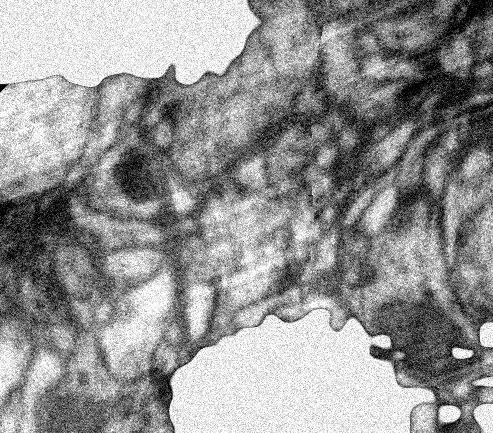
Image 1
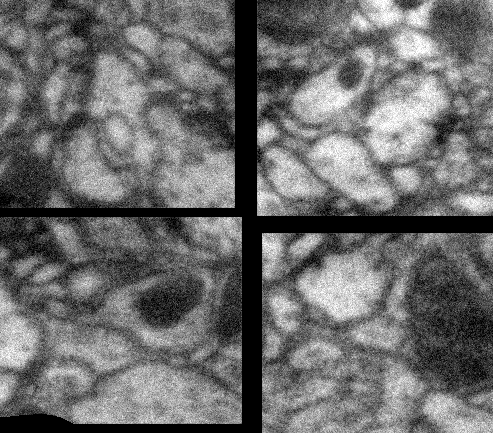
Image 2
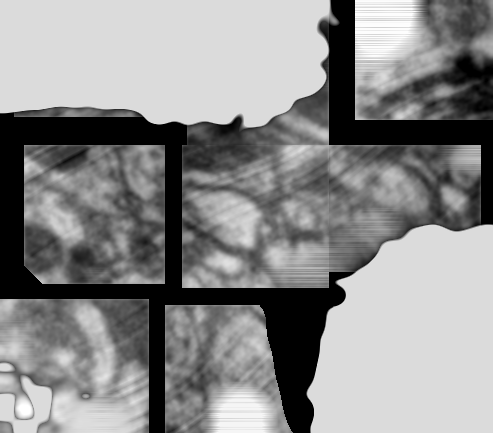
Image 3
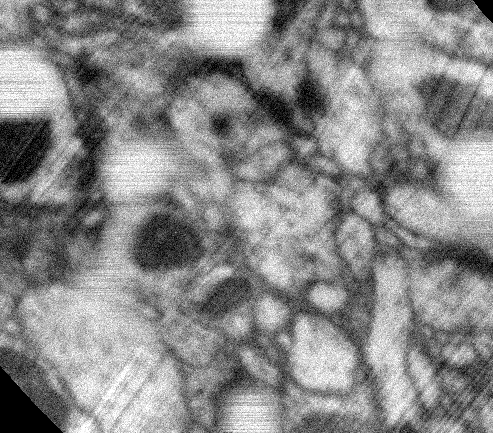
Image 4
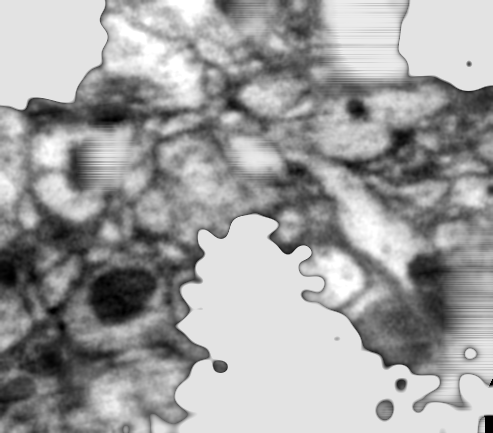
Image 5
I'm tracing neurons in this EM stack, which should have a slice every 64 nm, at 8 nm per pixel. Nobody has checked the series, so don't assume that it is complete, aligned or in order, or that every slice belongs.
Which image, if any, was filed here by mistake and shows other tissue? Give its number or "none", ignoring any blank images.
none

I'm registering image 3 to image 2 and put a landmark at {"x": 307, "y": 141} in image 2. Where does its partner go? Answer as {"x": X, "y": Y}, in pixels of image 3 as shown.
{"x": 434, "y": 167}

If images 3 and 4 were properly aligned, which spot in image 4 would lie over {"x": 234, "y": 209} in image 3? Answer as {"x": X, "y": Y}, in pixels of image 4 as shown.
{"x": 310, "y": 364}

